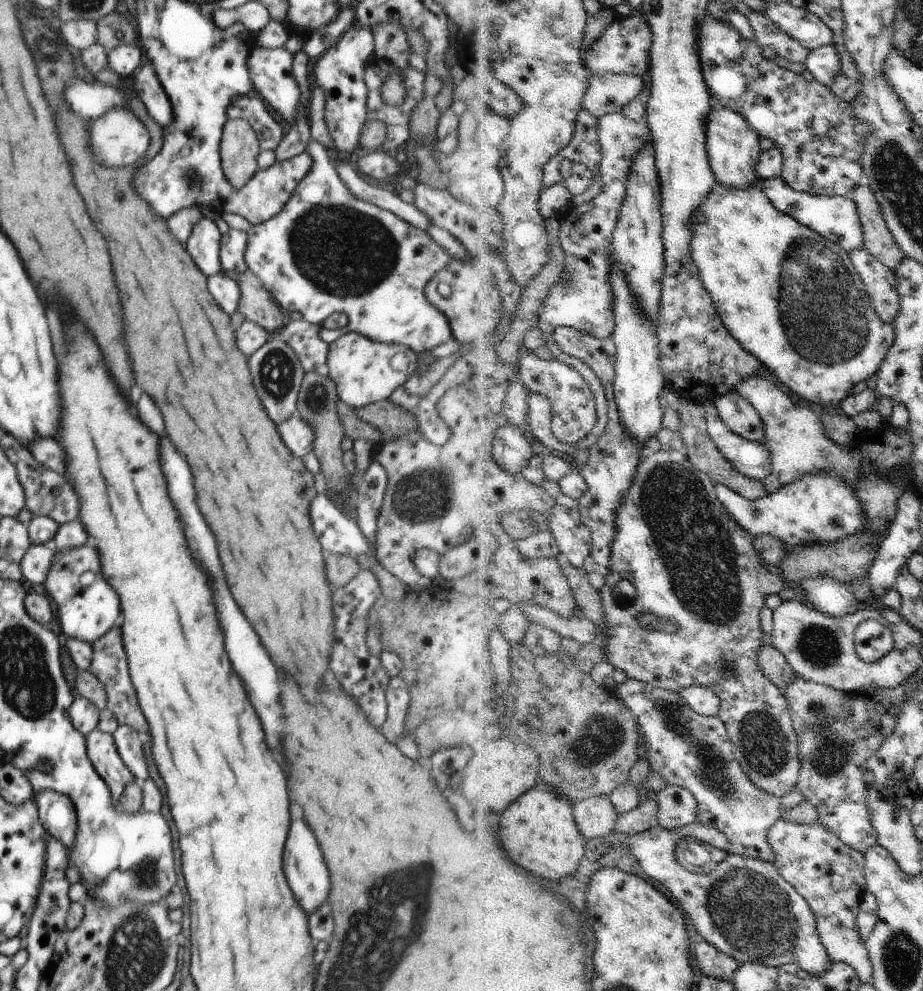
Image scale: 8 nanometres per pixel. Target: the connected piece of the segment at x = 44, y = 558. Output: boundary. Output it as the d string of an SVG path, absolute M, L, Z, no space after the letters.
M31 544L20 562L23 579L32 584L44 584L54 560L54 553L52 545Z

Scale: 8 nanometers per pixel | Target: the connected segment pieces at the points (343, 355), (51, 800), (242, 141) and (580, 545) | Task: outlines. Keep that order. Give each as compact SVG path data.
M349 332L329 343L324 371L334 382L339 399L344 404L359 409L366 404L390 399L392 393L416 370L420 359L421 355L403 344L374 342L362 334Z
M39 788L34 801L38 806L42 826L52 837L70 848L78 838L77 816L72 800L47 788Z
M242 117L225 119L219 147L224 176L240 190L258 172L256 156L261 152L253 125Z
M562 492L554 503L549 512L550 530L558 540L565 559L576 568L584 569L593 552L593 532L582 520L580 500Z

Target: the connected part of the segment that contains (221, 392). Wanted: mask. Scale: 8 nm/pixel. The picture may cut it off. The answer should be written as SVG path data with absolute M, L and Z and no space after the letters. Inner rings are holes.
M137 94L130 96L129 108L149 130L151 142L146 156L138 164L124 170L110 170L94 162L92 154L86 148L88 132L84 130L84 124L74 112L62 106L62 102L56 108L56 114L60 118L60 138L64 142L68 158L72 160L72 172L78 190L86 202L90 218L108 242L114 278L124 306L128 338L126 342L136 384L154 398L154 402L164 414L166 434L172 436L174 446L186 456L188 464L192 466L198 504L208 520L208 526L212 526L212 532L216 534L218 530L220 560L224 564L226 582L236 604L240 606L240 610L244 610L244 616L254 626L260 640L266 644L266 650L276 668L286 676L298 676L302 680L300 688L304 690L304 694L308 694L308 702L316 702L316 698L310 694L316 694L328 674L328 662L334 644L334 612L332 592L324 576L322 546L312 532L312 522L308 514L308 506L317 495L314 475L304 468L305 464L300 460L302 457L292 456L292 452L284 446L274 422L262 408L256 396L256 389L252 386L249 360L236 348L232 326L204 324L230 322L228 314L218 308L210 292L206 292L206 276L190 260L188 252L176 240L172 240L166 228L166 220L154 216L148 204L138 200L138 196L132 192L132 172L152 160L161 150L163 129L148 115Z

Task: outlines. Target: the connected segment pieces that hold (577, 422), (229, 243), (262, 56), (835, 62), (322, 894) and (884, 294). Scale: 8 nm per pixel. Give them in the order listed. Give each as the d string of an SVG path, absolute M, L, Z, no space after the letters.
M524 350L524 357L518 364L520 380L532 394L548 397L553 402L553 427L555 435L562 442L578 444L592 436L599 425L599 402L590 382L573 366L557 360L544 360L536 352Z
M229 228L226 234L221 235L219 257L224 273L244 274L249 271L244 258L246 248L248 248L247 232Z
M253 44L253 48L248 54L248 74L252 78L255 93L259 94L263 100L266 100L272 110L276 114L280 114L280 118L284 118L288 124L294 124L294 118L298 118L298 106L302 104L302 92L298 82L292 76L292 62L294 60L293 54L290 54L284 47L262 48Z
M824 46L820 50L812 51L806 65L814 74L815 80L823 82L828 88L834 88L836 80L844 70L844 60L835 46Z
M292 820L292 824L290 824L288 842L284 846L284 874L288 878L288 884L290 884L296 900L300 902L300 906L306 912L312 912L314 908L318 908L320 904L326 902L326 898L330 894L328 870L326 870L320 846L304 820Z
M868 248L851 252L854 265L860 271L868 292L872 296L872 304L879 310L880 318L888 324L896 324L901 309L901 298L898 273L890 270L880 258L876 258Z

